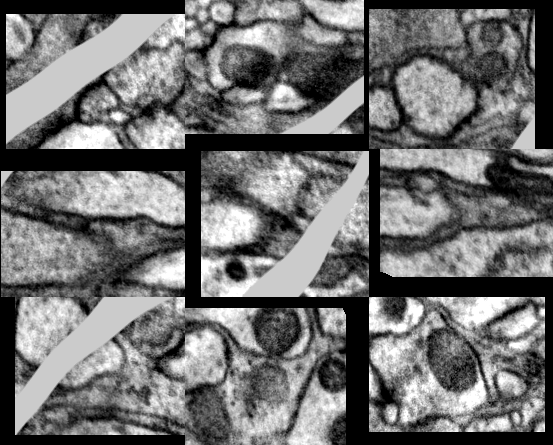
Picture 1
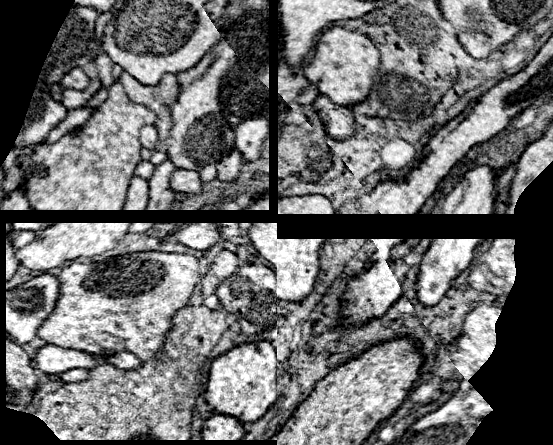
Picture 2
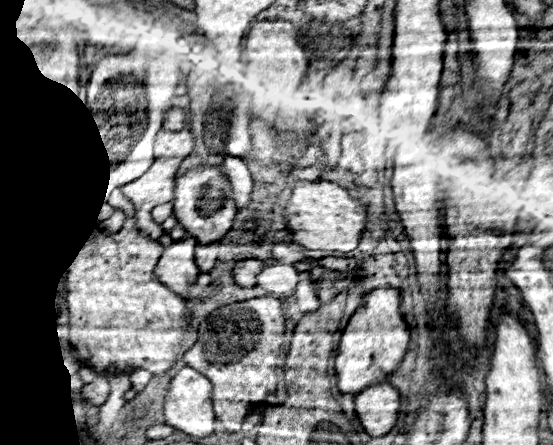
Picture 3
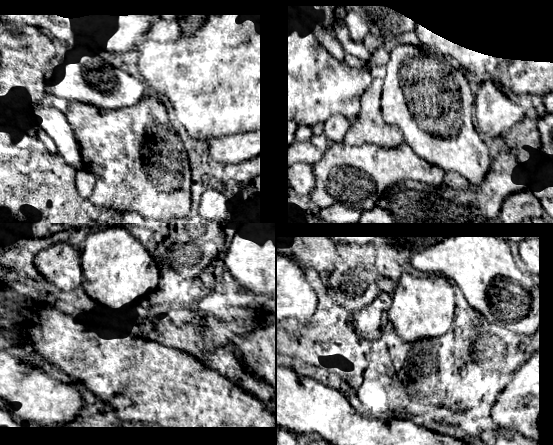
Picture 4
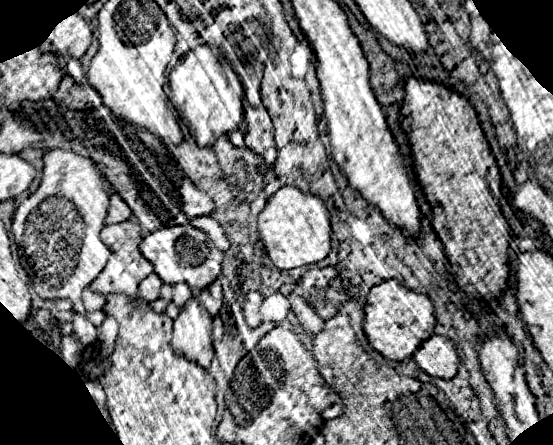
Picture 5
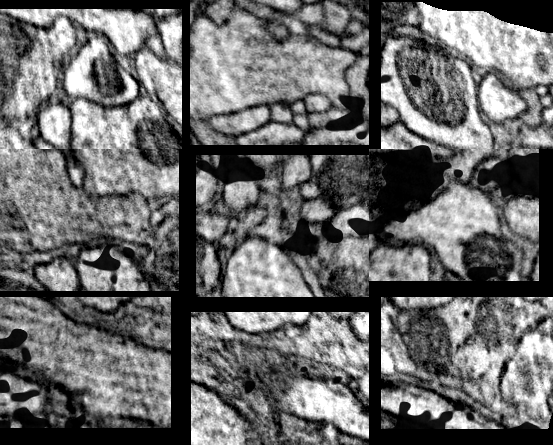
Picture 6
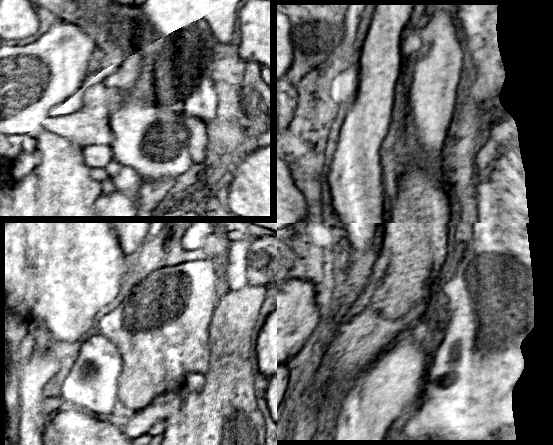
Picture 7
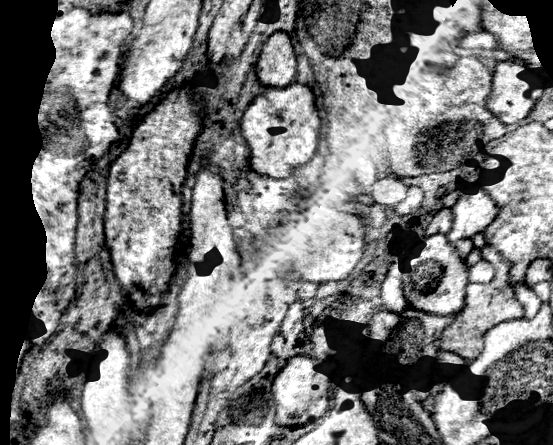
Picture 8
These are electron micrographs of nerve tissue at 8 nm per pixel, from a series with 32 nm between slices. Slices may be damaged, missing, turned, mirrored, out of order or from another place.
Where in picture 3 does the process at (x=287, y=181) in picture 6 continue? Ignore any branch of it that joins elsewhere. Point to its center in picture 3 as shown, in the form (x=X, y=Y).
(x=205, y=256)

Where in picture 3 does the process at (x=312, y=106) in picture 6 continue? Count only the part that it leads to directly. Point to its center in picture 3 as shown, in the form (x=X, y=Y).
(x=160, y=213)

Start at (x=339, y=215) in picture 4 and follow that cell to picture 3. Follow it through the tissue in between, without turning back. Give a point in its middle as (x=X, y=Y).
(x=236, y=171)

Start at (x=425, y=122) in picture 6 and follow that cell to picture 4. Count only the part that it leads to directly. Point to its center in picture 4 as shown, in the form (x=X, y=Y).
(x=433, y=106)

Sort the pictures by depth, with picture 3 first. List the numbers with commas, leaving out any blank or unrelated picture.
3, 8, 5, 7, 1, 4, 2, 6

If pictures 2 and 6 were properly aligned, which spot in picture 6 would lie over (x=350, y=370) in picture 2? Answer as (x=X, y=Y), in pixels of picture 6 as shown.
(x=213, y=404)

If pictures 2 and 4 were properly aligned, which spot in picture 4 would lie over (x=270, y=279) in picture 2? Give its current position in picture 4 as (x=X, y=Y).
(x=213, y=249)

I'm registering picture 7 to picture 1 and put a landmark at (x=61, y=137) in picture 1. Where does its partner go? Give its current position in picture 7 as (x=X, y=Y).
(x=161, y=22)

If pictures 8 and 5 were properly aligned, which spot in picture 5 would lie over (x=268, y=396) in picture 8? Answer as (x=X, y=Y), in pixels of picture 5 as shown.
(x=233, y=64)

